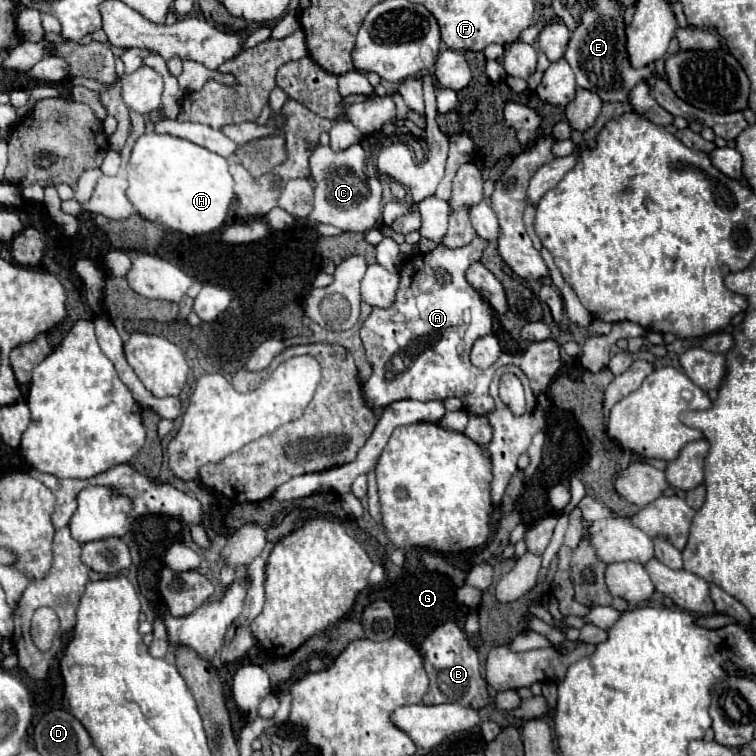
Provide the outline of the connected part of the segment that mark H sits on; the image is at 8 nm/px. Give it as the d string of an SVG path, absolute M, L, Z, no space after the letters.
M146 130L134 144L128 162L128 200L138 214L170 230L200 236L220 228L234 198L228 160L190 140Z

